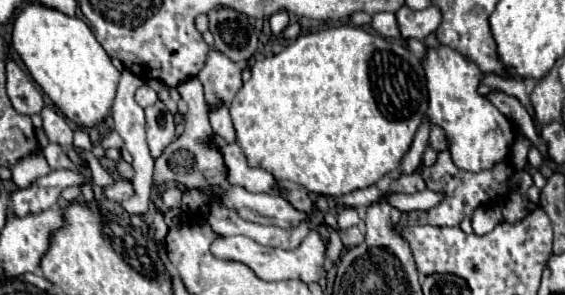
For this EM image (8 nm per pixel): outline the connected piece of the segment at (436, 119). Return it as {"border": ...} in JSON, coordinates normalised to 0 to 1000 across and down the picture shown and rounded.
{"border":[[[758,159],[747,193],[754,275],[758,275],[758,376],[754,397],[765,424],[779,424],[796,478],[796,519],[804,553],[825,580],[853,580],[892,546],[903,519],[903,471],[913,437],[906,410],[892,397],[864,329],[846,315],[846,288],[857,247],[842,214],[796,159]]]}

